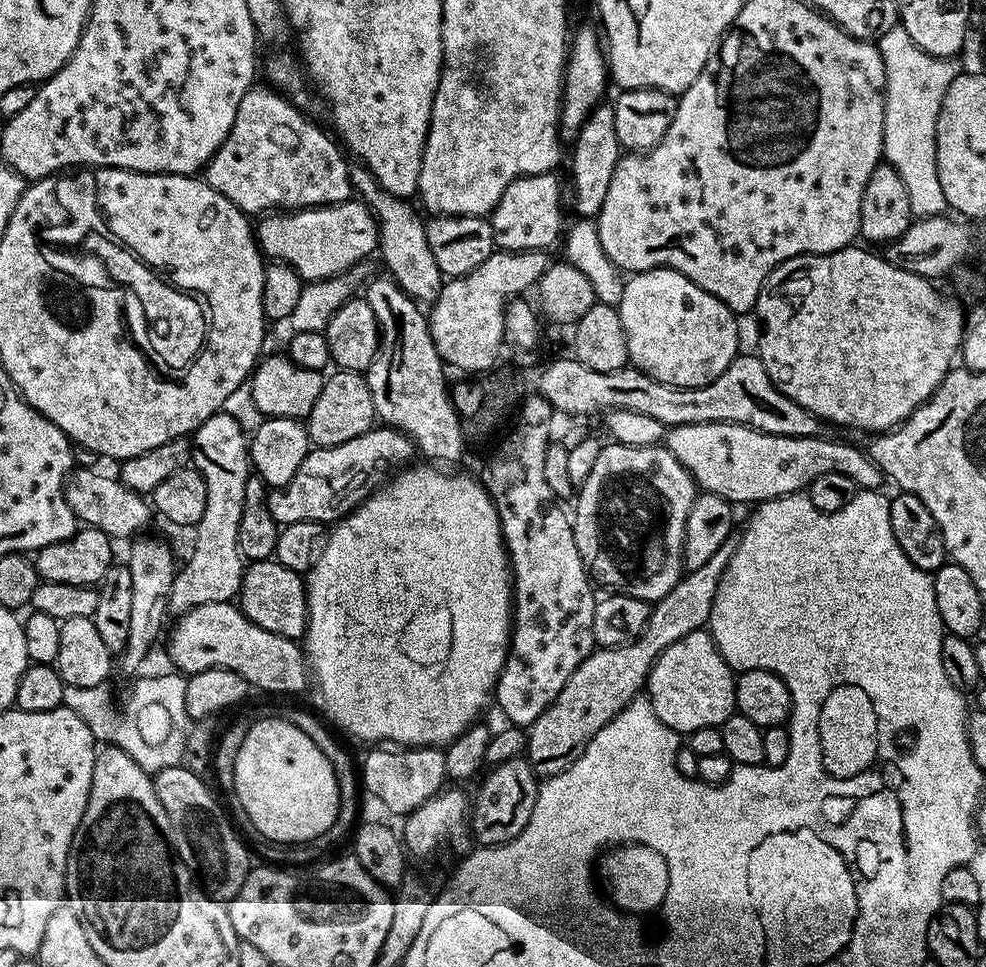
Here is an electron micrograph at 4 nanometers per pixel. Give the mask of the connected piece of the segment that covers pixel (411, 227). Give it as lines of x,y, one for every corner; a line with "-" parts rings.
356,166
351,169
351,173
355,195
371,208
380,223
378,256
384,259
384,264
389,270
387,273
407,296
418,302
430,304
440,293
442,277
438,270
438,262
434,262
434,254
426,243
425,221
420,220
419,214
408,205
411,203
405,197
387,192
370,174
368,168

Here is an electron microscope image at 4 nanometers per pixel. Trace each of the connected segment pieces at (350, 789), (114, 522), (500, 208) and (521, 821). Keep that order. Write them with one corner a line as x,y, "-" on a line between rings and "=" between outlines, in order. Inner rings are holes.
292,708
286,712
286,719
291,724
296,724
298,730
302,730
310,738
310,742
314,742
314,746
318,746
318,750
322,750
322,754
326,754
326,758
332,764
332,769
336,775
336,781
340,787
340,809
336,815
336,821
330,826
330,830
326,830
318,838
307,840
305,844
276,844
273,841
263,838
257,839
256,848
265,856
267,863
272,866
296,866
292,864
312,864
315,860
320,860
335,844
340,844
349,839
350,833
353,831
354,825
357,823
356,811
360,808
360,796
362,797
362,784
358,779
358,768
352,765
352,756
332,737
333,729
329,727
323,719
319,720
316,716
311,716
308,712
303,712
300,708
=
77,467
65,483
64,493
81,525
102,530
102,534
111,536
116,542
128,542
143,533
148,519
154,516
149,501
141,493
127,488
115,475
103,476
96,468
=
543,172
537,176
520,176
514,182
510,182
510,186
506,186
506,190
502,194
502,198
498,198
498,202
494,206
494,210
490,214
490,219
492,221
492,233
494,234
494,242
496,243
497,249
503,250
505,252
535,252
537,250
548,250
551,249
551,244
555,242
556,239
559,241
562,236
562,228
560,232
560,184
555,180
555,175
552,172
=
527,759
504,760
487,770
488,777
481,782
476,796
474,792
470,804
470,832
473,837
476,835
475,843
480,846
505,844
522,834
526,822
530,822
530,814
534,814
538,787
538,777

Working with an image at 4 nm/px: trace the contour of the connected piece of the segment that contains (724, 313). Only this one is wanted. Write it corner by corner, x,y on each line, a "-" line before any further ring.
673,268
629,275
618,307
631,367
639,368
658,382
675,388
706,386
738,355
737,313

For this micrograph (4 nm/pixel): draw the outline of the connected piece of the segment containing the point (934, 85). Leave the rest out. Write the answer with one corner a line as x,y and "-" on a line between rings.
902,26
886,30
886,34
882,34
879,38
878,47
886,70
883,159
894,170
898,170
898,178
902,178
902,183
906,185
906,194
910,194
910,210
913,217
943,216
948,203
946,194
942,194
942,182
938,182
936,123
938,110
942,106
942,98
946,98
946,90
950,90
950,82
954,82
954,78
958,75
955,64
957,61
952,58
932,56
926,50
922,50

